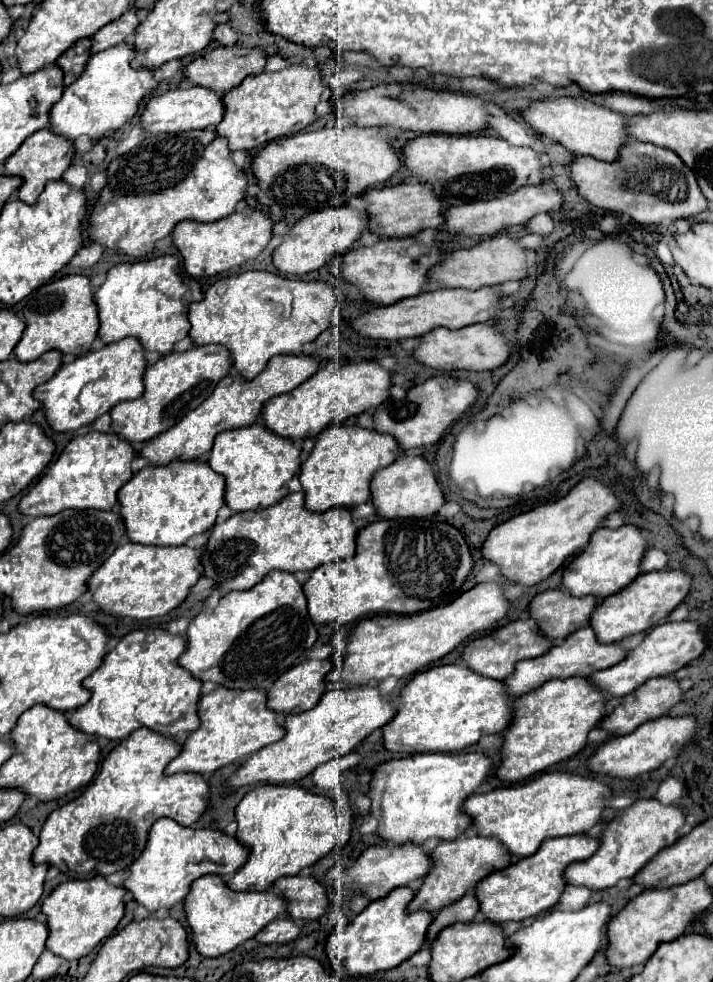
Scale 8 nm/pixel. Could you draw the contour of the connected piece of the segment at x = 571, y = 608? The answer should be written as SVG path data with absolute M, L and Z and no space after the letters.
M546 590L542 594L538 594L532 602L530 602L530 616L538 620L540 630L552 638L552 640L564 640L566 636L570 636L572 632L576 632L582 626L588 626L590 616L596 608L596 598L594 596L584 596L584 598L576 598L568 592L562 590Z

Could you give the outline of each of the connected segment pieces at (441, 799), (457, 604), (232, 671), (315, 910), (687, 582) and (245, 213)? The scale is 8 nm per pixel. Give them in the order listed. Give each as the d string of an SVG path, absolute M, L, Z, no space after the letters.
M482 752L412 754L378 766L370 784L370 814L378 818L378 834L394 842L424 842L428 838L452 840L456 834L464 834L472 826L472 818L462 810L462 804L486 782L490 770L492 760Z
M484 582L458 596L452 604L434 608L412 616L390 616L390 626L380 626L378 620L362 620L346 642L346 650L340 654L338 666L328 674L330 682L350 682L352 686L364 686L370 680L382 682L388 676L408 678L420 668L444 658L472 634L494 628L510 612L510 600L506 598L500 582Z
M284 570L270 572L262 582L258 582L250 590L230 592L218 602L218 606L212 612L200 612L188 626L186 634L188 648L178 660L180 666L190 670L192 676L204 682L212 680L220 686L236 690L268 690L288 668L296 664L296 660L302 660L310 652L312 644L318 638L318 632L306 608L306 596L302 592L302 586L290 572Z
M314 876L280 878L274 888L288 900L288 916L294 920L314 920L330 908L330 890Z
M660 570L660 572L640 574L628 588L604 598L600 608L596 608L596 616L592 616L590 626L596 628L596 634L606 644L640 632L648 632L650 628L666 622L670 612L690 594L690 590L692 590L692 578L684 570Z
M246 206L242 212L230 214L228 218L216 222L182 220L180 224L176 224L172 236L174 236L174 244L184 256L186 272L194 278L202 278L202 276L216 276L220 272L228 272L230 268L242 266L244 262L258 258L258 254L262 254L262 250L272 240L272 228L274 222L268 214Z

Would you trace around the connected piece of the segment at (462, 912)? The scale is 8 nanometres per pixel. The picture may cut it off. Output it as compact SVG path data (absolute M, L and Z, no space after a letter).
M474 892L464 894L458 902L442 908L442 910L436 914L434 922L430 924L430 930L428 930L424 948L430 948L430 946L434 944L436 936L440 934L440 930L444 930L446 926L456 924L456 922L470 922L470 920L478 914L478 910L480 910L480 902L478 902L478 898L476 898Z

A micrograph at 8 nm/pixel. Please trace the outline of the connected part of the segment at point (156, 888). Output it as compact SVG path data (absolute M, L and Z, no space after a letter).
M160 818L152 826L152 836L148 838L148 848L142 852L140 860L130 866L130 878L124 882L124 888L134 894L134 900L146 906L150 912L160 908L172 908L176 902L182 902L190 892L194 880L204 874L230 876L240 870L248 860L248 848L238 842L238 838L228 836L220 830L210 828L186 828L176 824L172 818Z

